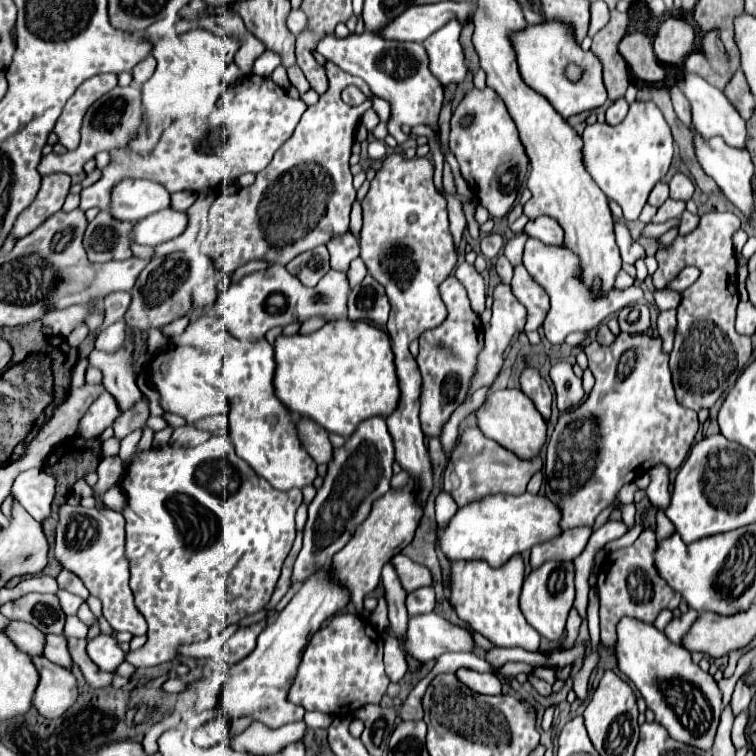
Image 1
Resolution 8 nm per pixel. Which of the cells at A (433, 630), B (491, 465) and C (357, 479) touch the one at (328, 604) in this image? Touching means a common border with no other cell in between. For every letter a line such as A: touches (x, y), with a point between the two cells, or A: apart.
A: apart
B: apart
C: touches (313, 573)

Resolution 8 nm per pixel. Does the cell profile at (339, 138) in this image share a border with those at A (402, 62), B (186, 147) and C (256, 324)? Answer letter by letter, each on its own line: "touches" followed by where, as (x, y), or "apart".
A: touches (352, 75)
B: touches (284, 142)
C: touches (277, 264)

